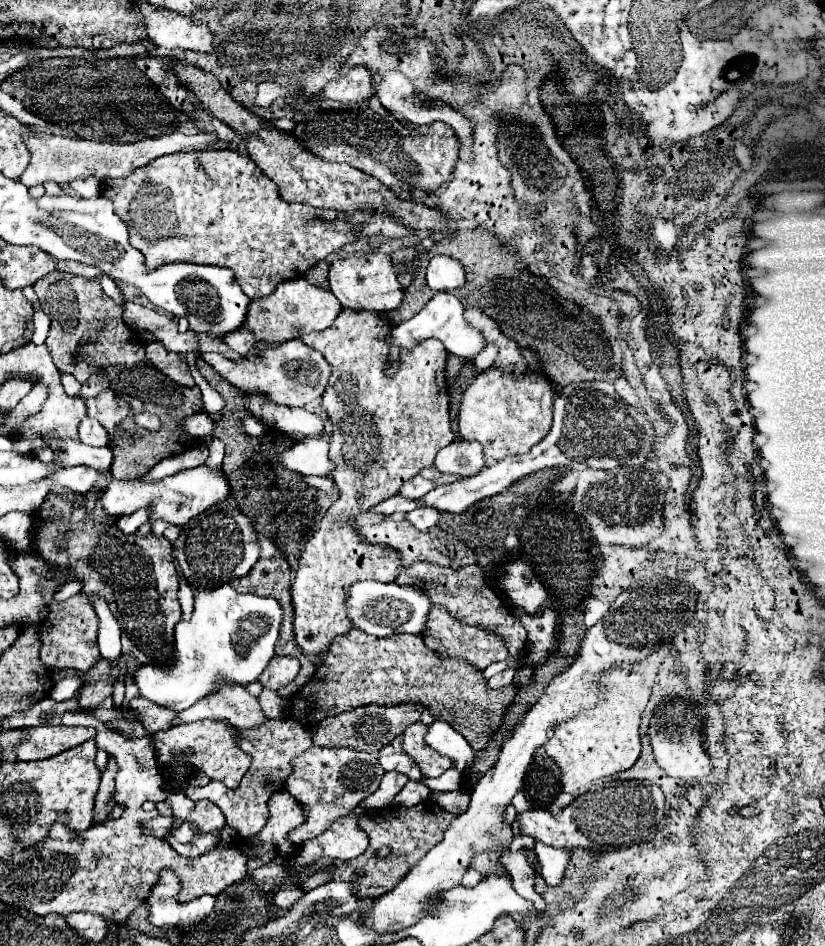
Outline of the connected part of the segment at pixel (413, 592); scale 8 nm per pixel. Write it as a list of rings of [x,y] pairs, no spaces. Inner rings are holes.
[[[356,582],[350,588],[348,616],[352,618],[356,628],[378,638],[386,638],[386,636],[402,634],[402,632],[420,634],[424,630],[424,622],[428,622],[430,608],[432,608],[432,602],[428,600],[428,594],[416,586],[400,586],[396,582],[390,582],[390,584]]]

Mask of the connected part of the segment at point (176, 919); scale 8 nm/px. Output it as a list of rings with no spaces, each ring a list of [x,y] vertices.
[[[160,872],[160,880],[156,888],[152,888],[146,908],[148,922],[152,926],[164,928],[188,928],[192,924],[200,924],[214,910],[216,897],[204,895],[187,903],[178,902],[180,880],[176,880],[174,872]]]

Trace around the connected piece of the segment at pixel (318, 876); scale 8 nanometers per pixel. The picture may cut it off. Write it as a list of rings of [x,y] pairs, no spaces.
[[[326,868],[326,870],[320,870],[320,872],[314,872],[302,886],[304,886],[304,890],[308,892],[308,890],[312,890],[312,888],[316,888],[316,886],[320,886],[320,884],[326,884],[328,880],[332,878],[332,870],[330,868]]]

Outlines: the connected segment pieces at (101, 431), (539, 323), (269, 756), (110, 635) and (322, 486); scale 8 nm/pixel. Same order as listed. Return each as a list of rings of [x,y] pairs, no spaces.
[[[86,417],[79,426],[79,439],[87,445],[104,447],[108,445],[106,429],[96,420]]]
[[[476,228],[476,230],[458,230],[444,240],[440,240],[430,252],[424,252],[414,260],[414,280],[410,288],[404,290],[404,300],[398,310],[386,312],[384,316],[394,324],[400,324],[422,310],[434,292],[428,286],[422,286],[422,276],[426,274],[426,266],[432,254],[446,254],[462,262],[466,272],[466,284],[452,290],[452,294],[464,304],[464,308],[480,308],[488,316],[492,316],[498,324],[508,328],[508,338],[520,344],[522,348],[530,348],[538,352],[540,368],[558,384],[566,386],[572,382],[584,380],[606,380],[614,382],[622,376],[622,370],[612,360],[612,348],[606,338],[602,338],[602,328],[588,316],[576,302],[562,298],[556,290],[552,290],[546,282],[538,280],[532,272],[528,272],[526,264],[518,260],[518,254],[498,236]]]
[[[266,720],[260,728],[238,730],[240,748],[252,756],[252,766],[244,774],[236,790],[226,788],[220,780],[210,780],[202,788],[188,788],[186,796],[192,800],[212,800],[226,816],[228,826],[232,826],[242,838],[252,838],[268,822],[268,800],[272,794],[284,788],[284,780],[292,774],[292,760],[300,756],[302,750],[312,746],[312,730],[298,724],[296,720]]]
[[[102,596],[92,598],[92,608],[98,616],[100,630],[98,630],[98,646],[104,658],[110,658],[112,664],[112,680],[118,678],[118,666],[116,658],[121,654],[121,635],[122,630],[108,608],[108,600],[102,600]]]
[[[306,476],[304,482],[308,482],[310,486],[318,488],[318,490],[324,490],[326,494],[332,494],[334,492],[334,480],[332,478],[316,478],[316,476]]]

